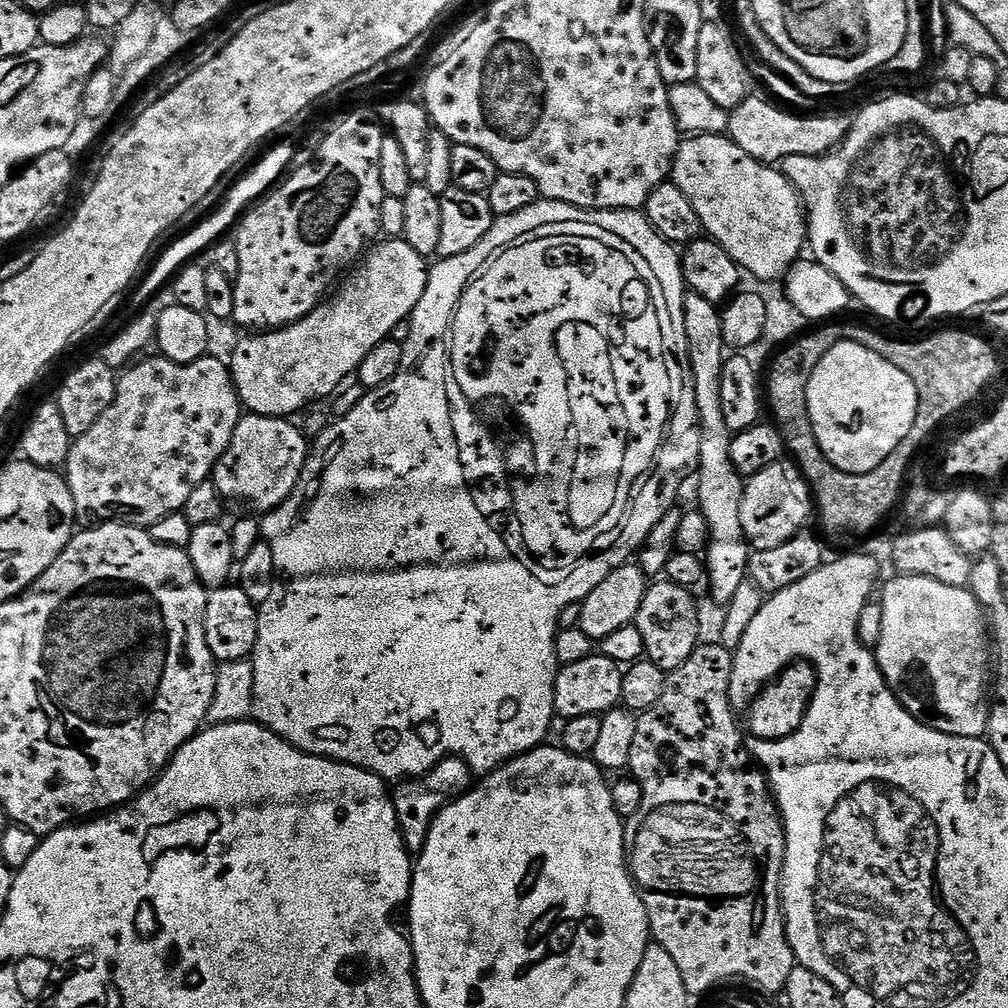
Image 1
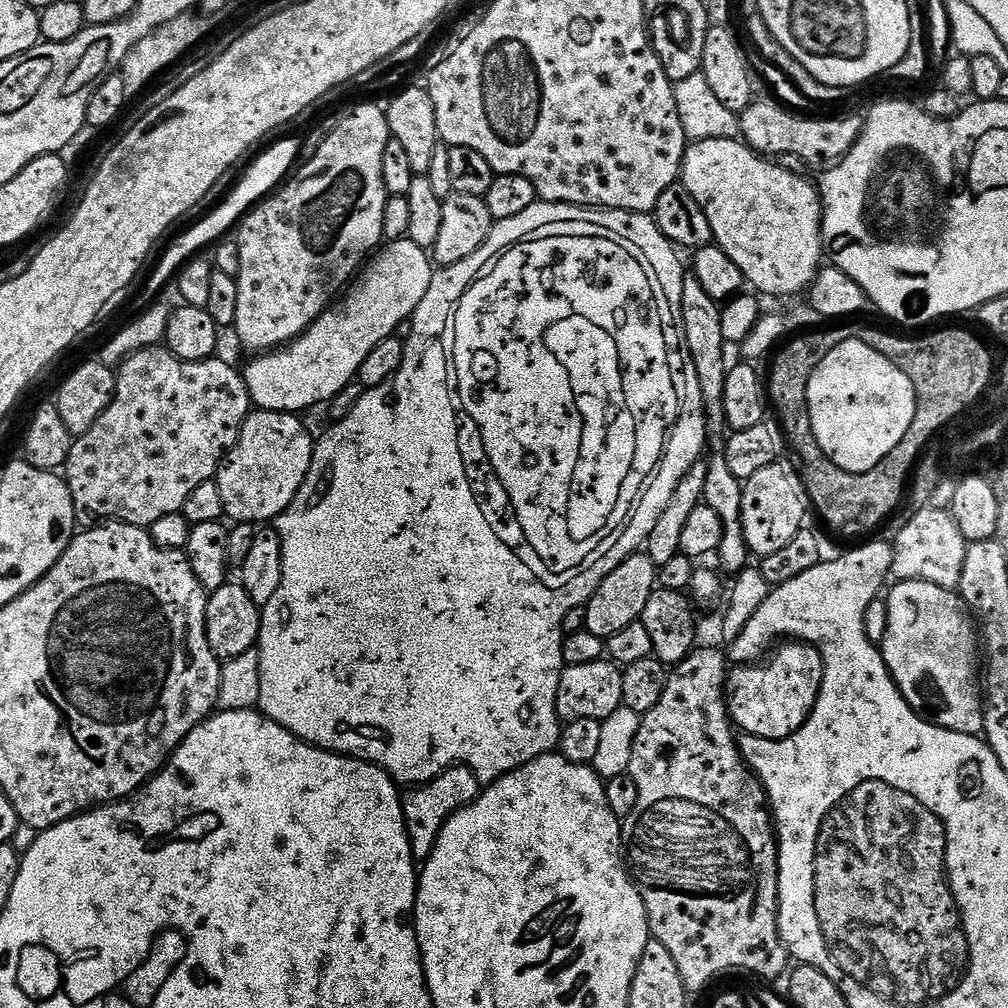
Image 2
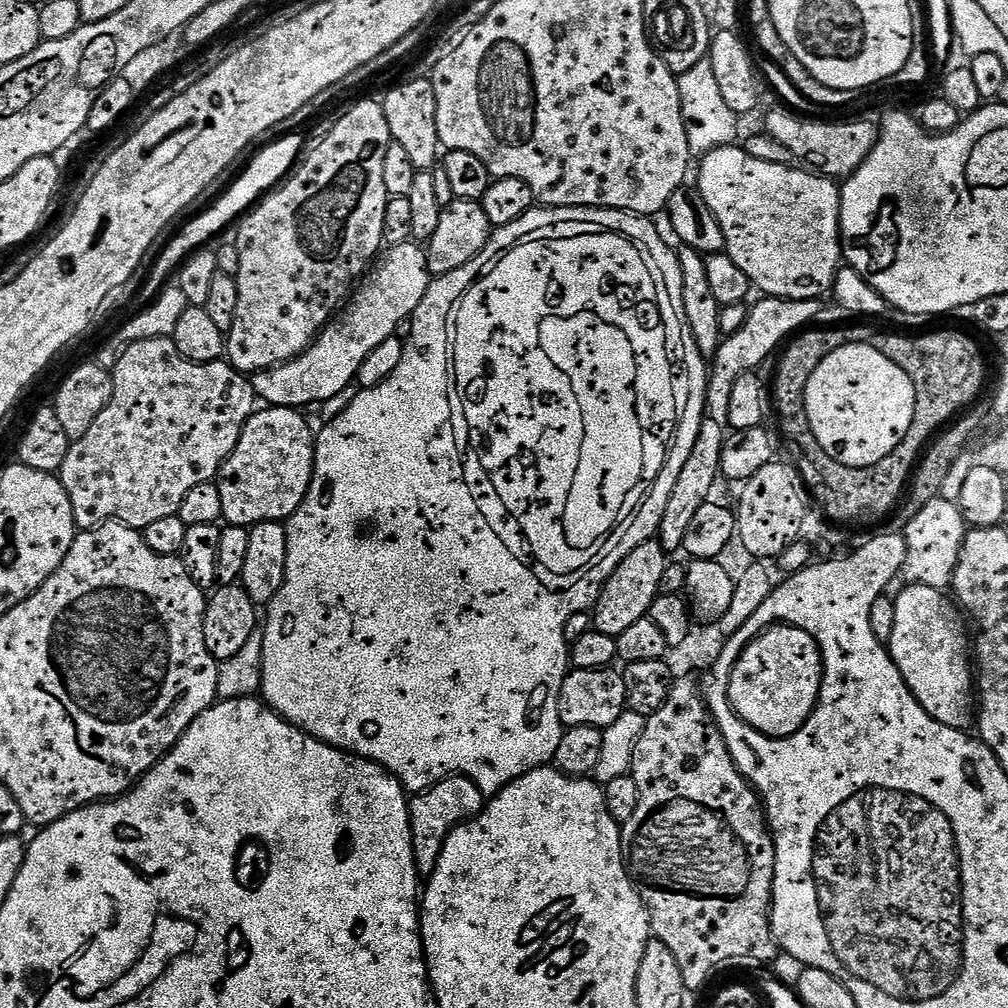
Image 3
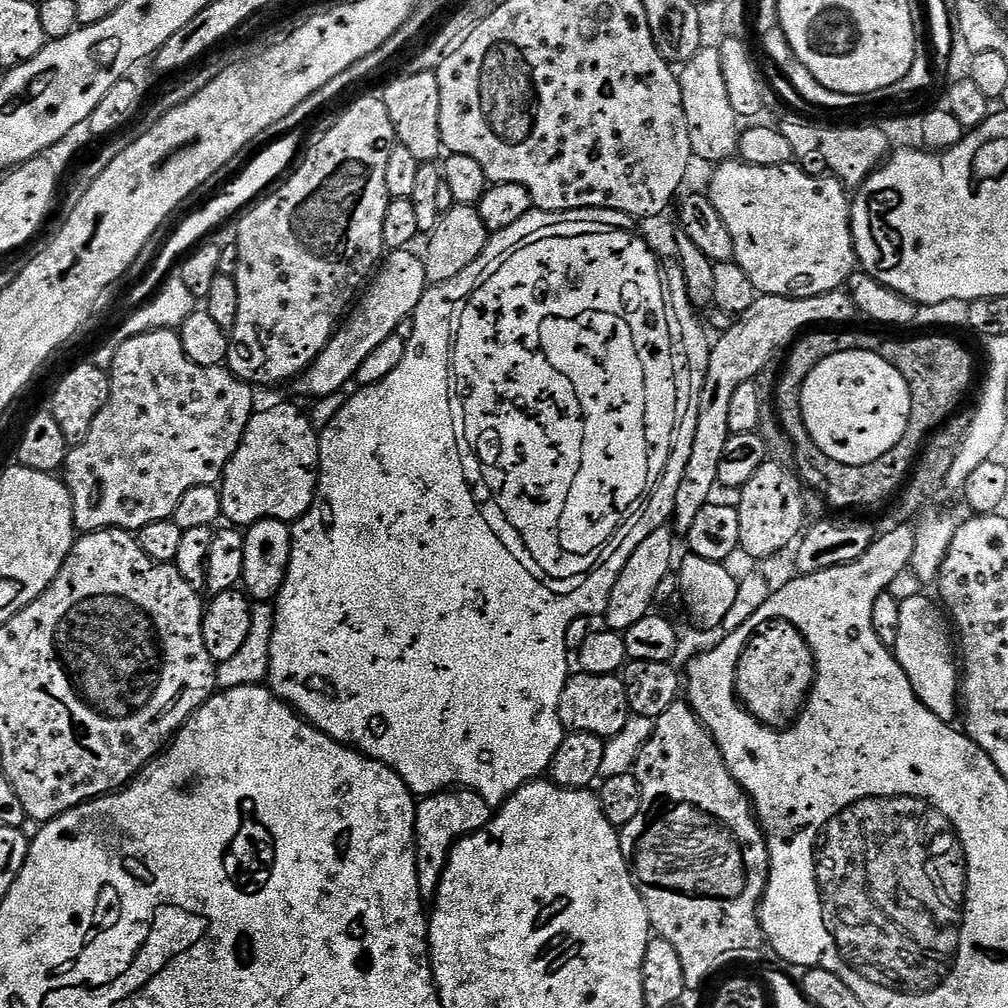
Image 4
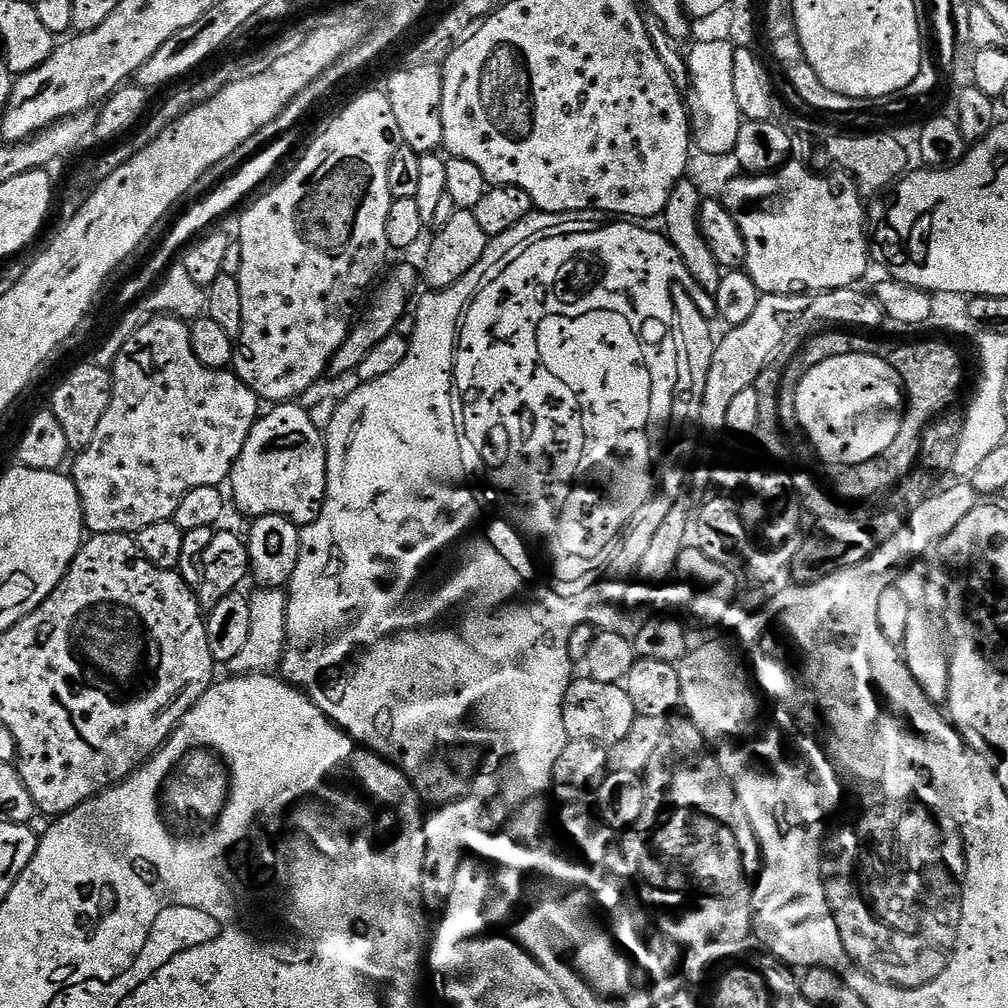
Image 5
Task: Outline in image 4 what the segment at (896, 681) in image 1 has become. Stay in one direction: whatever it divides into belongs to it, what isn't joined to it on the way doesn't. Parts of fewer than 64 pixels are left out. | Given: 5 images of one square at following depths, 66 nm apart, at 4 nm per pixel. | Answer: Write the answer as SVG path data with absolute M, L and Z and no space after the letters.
M921 594L900 602L898 642L894 655L902 670L906 670L906 678L910 686L914 686L914 694L918 694L922 706L926 706L940 720L952 722L955 721L955 716L956 719L958 716L962 672L958 667L958 652L954 647L954 636L950 631L949 621L941 605L933 600L927 594Z

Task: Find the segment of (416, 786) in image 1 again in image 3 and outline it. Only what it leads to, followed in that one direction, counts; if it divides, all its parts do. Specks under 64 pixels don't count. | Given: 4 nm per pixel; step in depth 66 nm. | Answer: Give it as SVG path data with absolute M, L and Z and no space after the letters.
M448 776L432 784L425 792L415 793L408 805L410 814L410 838L414 846L414 862L416 871L427 878L434 874L434 866L438 866L438 858L442 854L442 846L446 838L459 824L465 824L482 811L486 797L482 789L469 776Z

